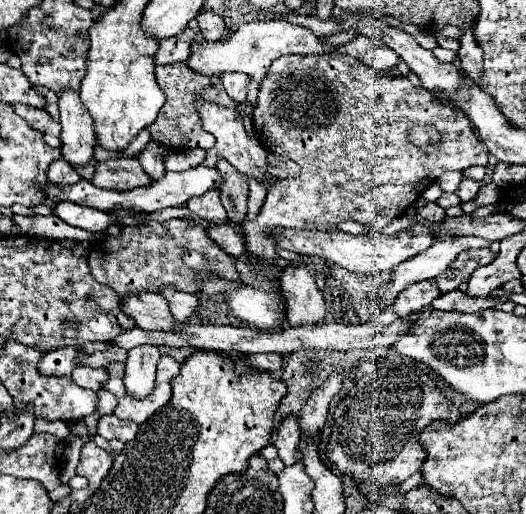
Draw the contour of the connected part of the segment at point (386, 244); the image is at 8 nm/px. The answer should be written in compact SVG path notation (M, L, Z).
M276 228L273 237L281 248L307 254L307 256L319 256L329 264L337 264L349 272L367 272L367 274L379 274L385 270L393 270L407 258L427 250L433 242L433 236L429 228L415 228L413 234L397 232L391 236L375 236L375 234L347 234L347 232L322 232L318 230L293 230Z

